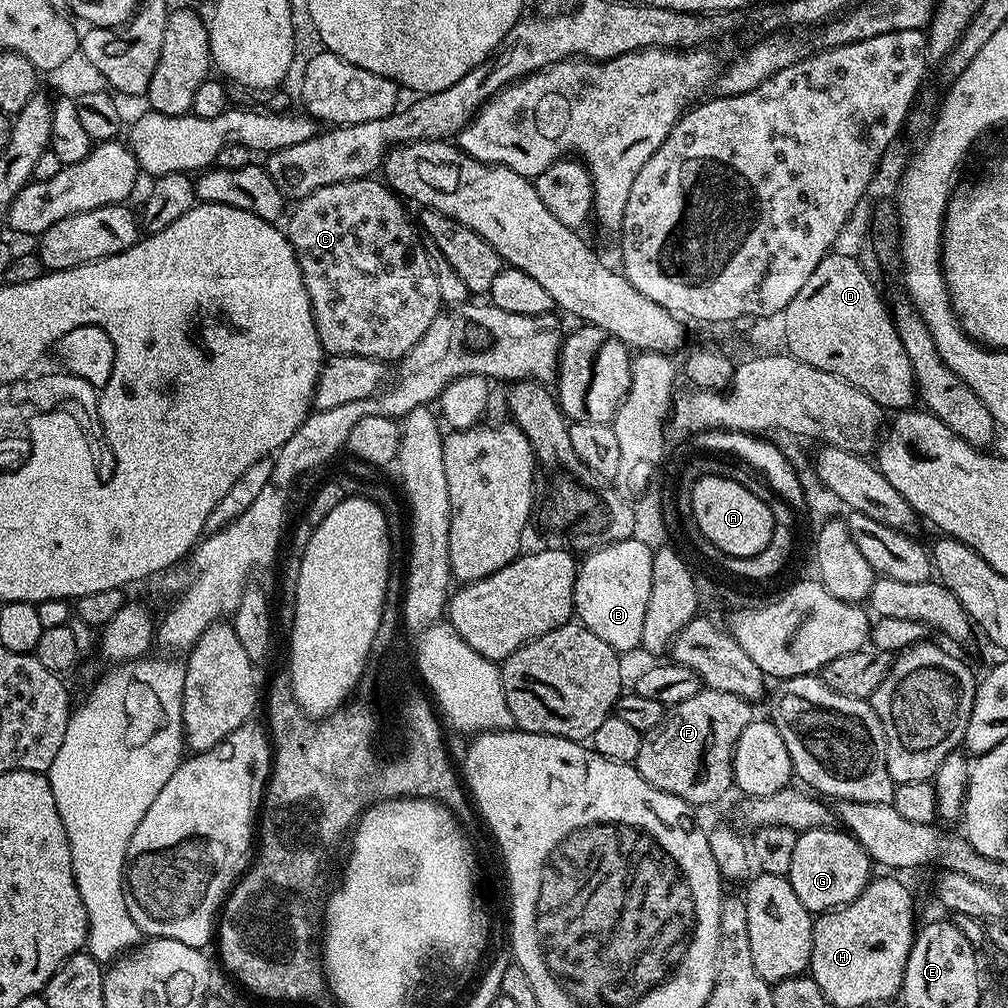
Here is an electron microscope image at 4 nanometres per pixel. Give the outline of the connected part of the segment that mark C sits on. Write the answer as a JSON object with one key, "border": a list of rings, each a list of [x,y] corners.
{"border":[[[347,180],[314,190],[314,194],[293,207],[296,209],[292,217],[291,212],[287,217],[286,235],[302,270],[302,282],[310,294],[318,338],[325,353],[396,362],[414,347],[426,330],[430,330],[430,324],[442,311],[442,305],[438,294],[438,273],[432,269],[420,245],[421,233],[413,217],[412,220],[408,217],[405,201],[387,183],[377,180]]]}

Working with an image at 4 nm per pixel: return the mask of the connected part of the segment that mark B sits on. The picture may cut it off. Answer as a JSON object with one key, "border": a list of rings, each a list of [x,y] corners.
{"border":[[[640,538],[614,542],[587,553],[576,573],[572,606],[579,623],[589,628],[594,634],[598,634],[598,638],[602,638],[602,642],[606,642],[618,654],[637,651],[640,648],[642,621],[646,619],[646,602],[650,602],[652,553],[653,549],[647,548]]]}

